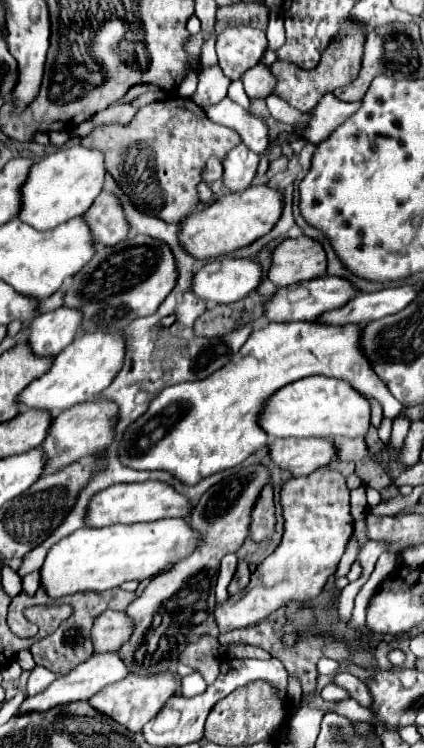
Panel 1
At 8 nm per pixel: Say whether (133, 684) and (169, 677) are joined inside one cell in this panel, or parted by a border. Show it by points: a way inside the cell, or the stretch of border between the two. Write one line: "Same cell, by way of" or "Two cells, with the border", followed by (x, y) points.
Same cell, by way of (152, 691)

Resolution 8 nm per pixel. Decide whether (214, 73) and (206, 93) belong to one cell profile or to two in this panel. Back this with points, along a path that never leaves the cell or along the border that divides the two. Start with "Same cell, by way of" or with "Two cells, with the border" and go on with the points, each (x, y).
Same cell, by way of (203, 91)

